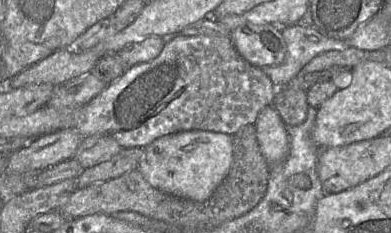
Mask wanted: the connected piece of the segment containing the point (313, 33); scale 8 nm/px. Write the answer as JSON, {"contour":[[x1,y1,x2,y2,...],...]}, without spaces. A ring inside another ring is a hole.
{"contour":[[291,25,282,28,287,45,284,61,263,68,276,88,287,86,300,70,316,56,328,51,342,51,350,47,349,41,322,35,314,26]]}

